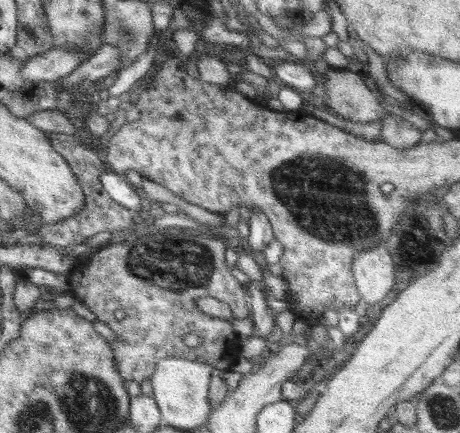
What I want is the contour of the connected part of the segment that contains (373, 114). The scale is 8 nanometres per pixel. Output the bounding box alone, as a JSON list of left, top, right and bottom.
[323,70,387,124]

